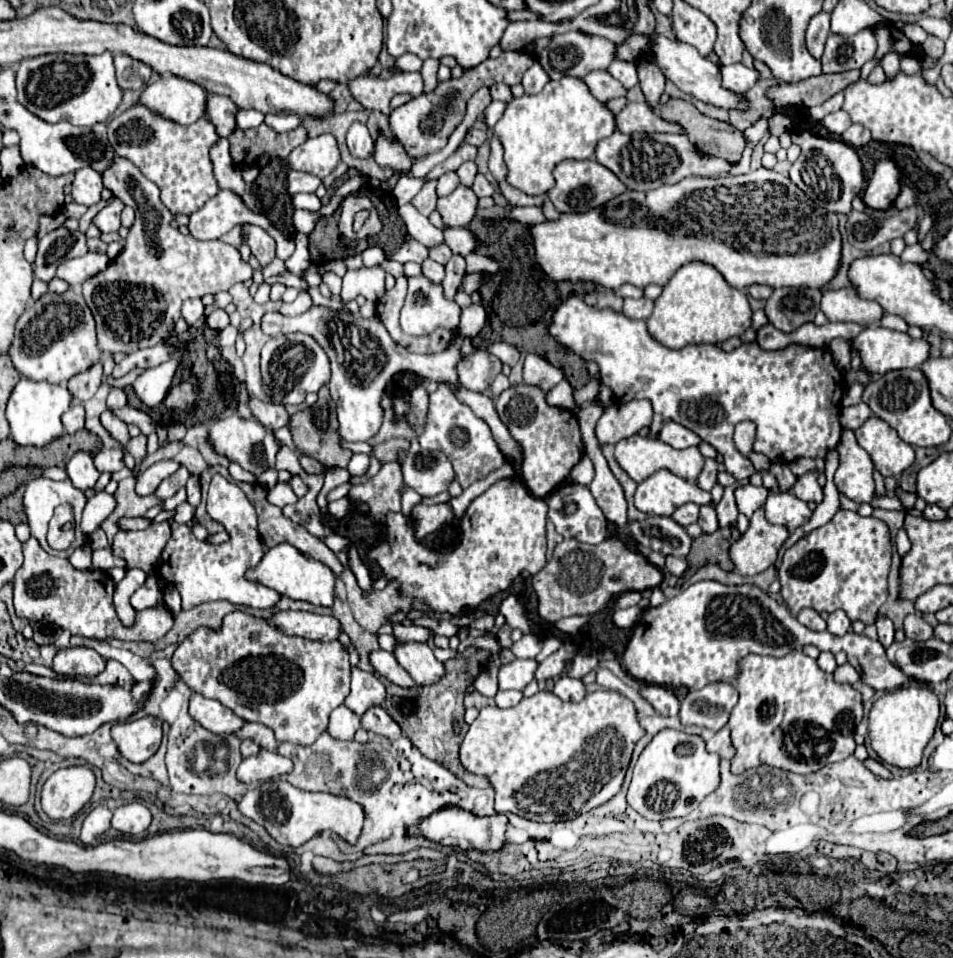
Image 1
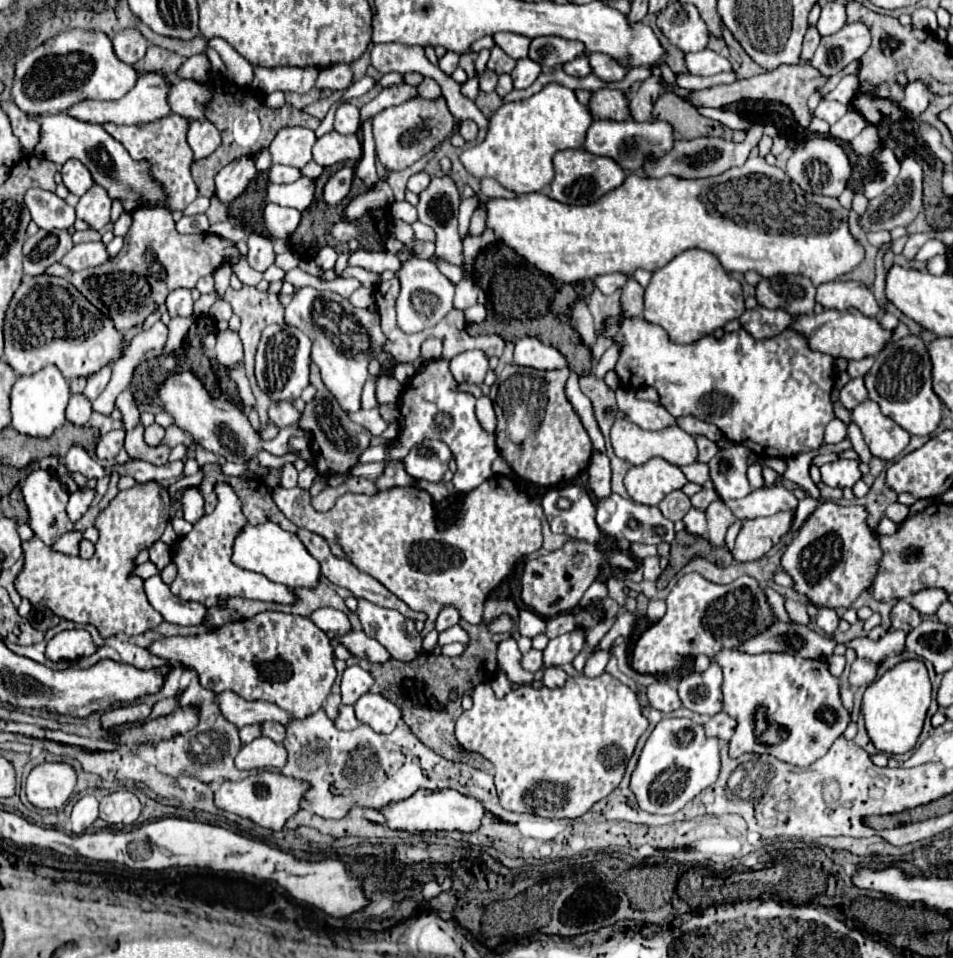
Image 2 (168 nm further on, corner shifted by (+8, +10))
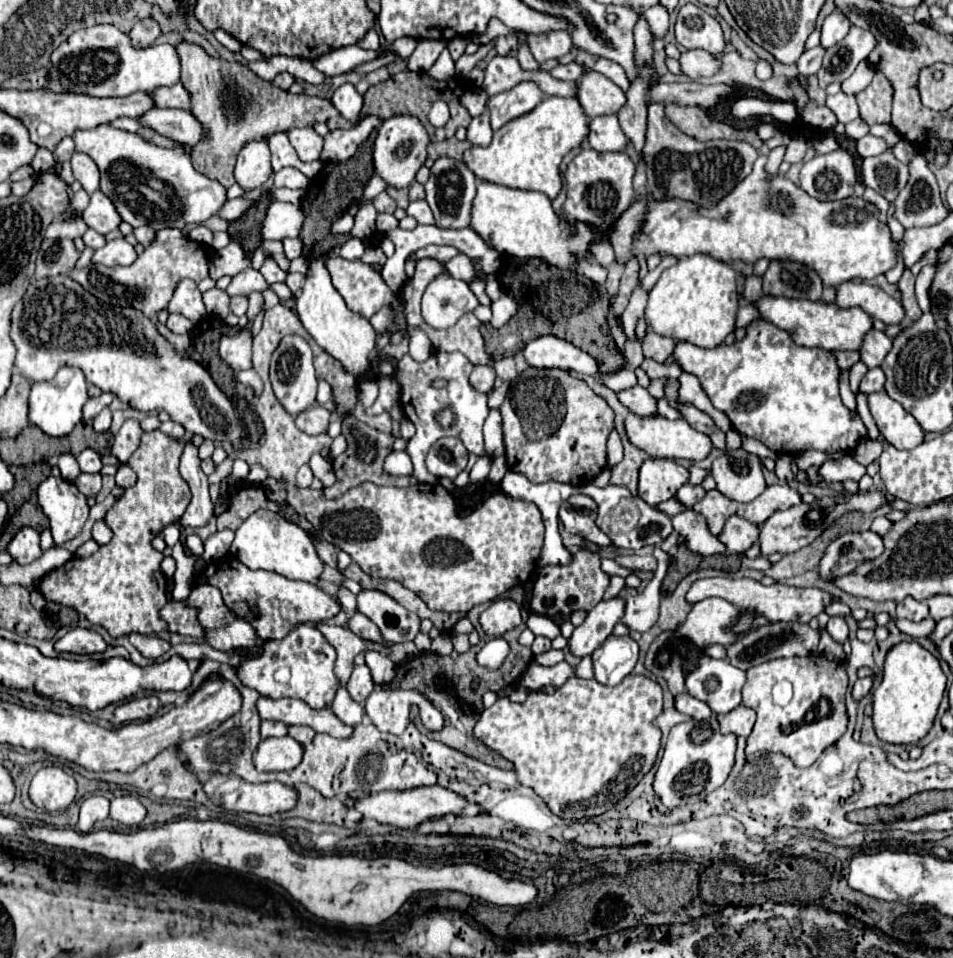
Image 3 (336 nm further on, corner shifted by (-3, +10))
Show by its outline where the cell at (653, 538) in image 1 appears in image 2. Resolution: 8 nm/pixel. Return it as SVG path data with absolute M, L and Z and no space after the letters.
M610 495L608 499L600 499L596 505L596 523L598 527L618 539L618 541L628 541L628 543L652 543L658 545L662 541L672 543L672 539L676 537L674 531L674 523L670 519L666 519L662 515L662 511L658 507L650 507L650 505L640 505L632 499L622 499L620 495Z

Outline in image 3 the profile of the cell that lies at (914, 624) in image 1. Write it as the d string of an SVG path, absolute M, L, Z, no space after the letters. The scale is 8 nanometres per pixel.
M907 597L905 601L897 603L897 617L899 619L909 619L909 621L921 621L929 615L927 603L915 601L913 597Z

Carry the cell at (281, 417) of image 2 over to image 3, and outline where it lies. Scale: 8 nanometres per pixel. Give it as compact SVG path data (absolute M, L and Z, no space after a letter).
M319 405L319 407L311 407L309 411L303 411L301 415L297 415L295 423L297 427L301 427L301 431L309 435L321 435L321 433L327 433L329 417L331 417L331 411Z

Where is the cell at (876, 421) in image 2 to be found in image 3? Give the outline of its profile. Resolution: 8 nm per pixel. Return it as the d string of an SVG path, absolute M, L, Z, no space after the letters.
M885 391L869 395L869 409L887 443L897 449L913 449L923 441L923 429L915 417L903 411L903 405L893 401Z

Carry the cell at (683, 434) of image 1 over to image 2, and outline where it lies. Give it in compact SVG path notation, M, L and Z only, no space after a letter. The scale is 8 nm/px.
M624 387L616 391L616 401L618 401L618 409L626 415L626 419L630 419L642 429L660 431L676 425L676 417L670 415L660 403L634 399L634 391L626 391Z

